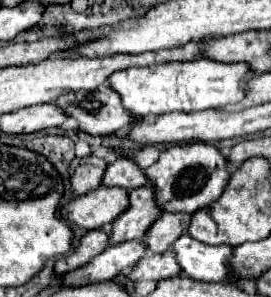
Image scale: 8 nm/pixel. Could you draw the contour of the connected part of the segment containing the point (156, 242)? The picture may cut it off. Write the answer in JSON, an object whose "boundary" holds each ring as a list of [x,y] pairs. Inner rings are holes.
{"boundary":[[[163,212],[163,214],[151,224],[151,228],[147,230],[147,236],[145,236],[147,248],[149,248],[151,252],[155,252],[155,254],[165,252],[167,248],[171,248],[171,244],[173,244],[181,234],[185,234],[185,230],[189,228],[189,220],[191,220],[189,214]]]}

